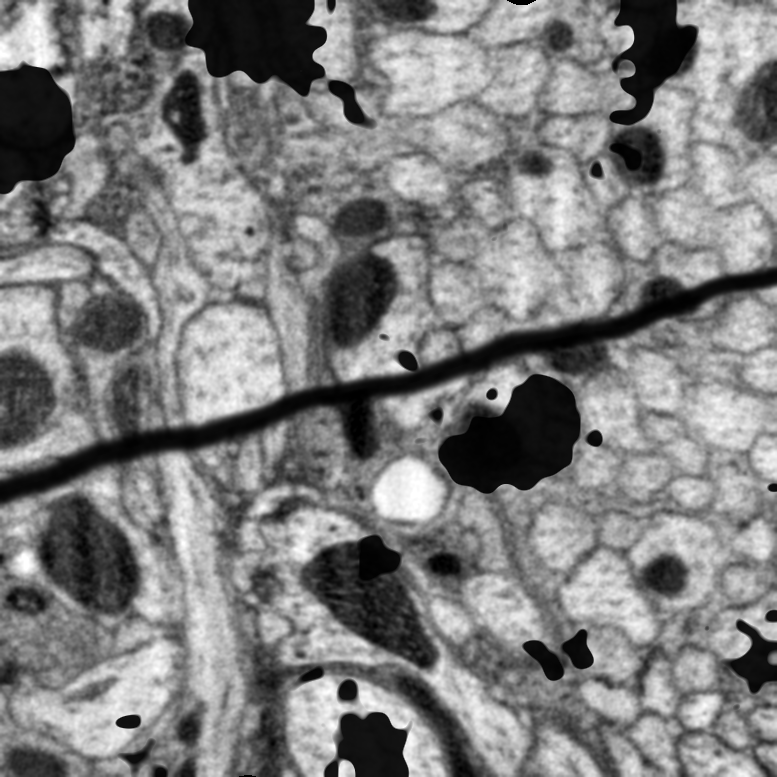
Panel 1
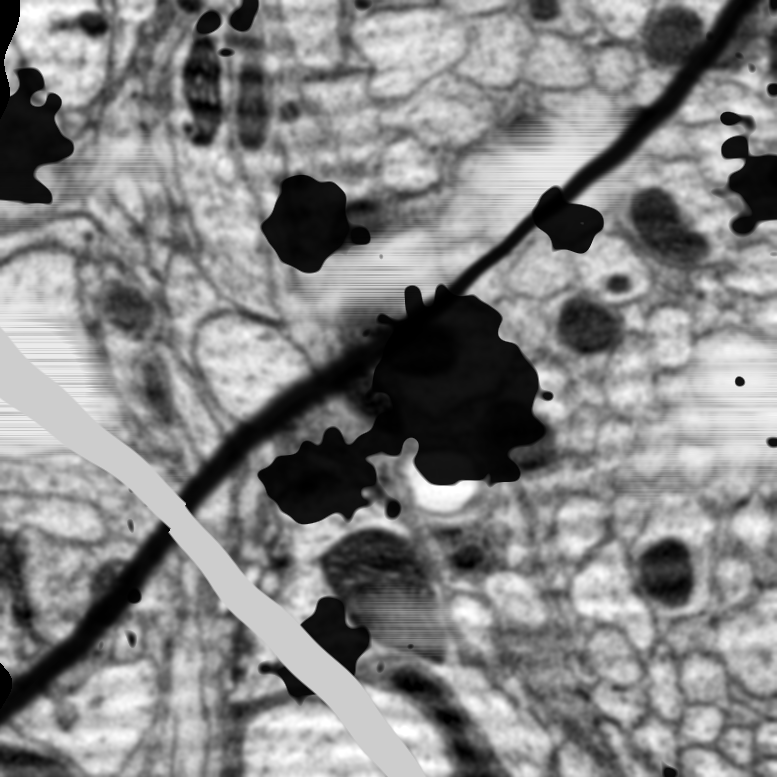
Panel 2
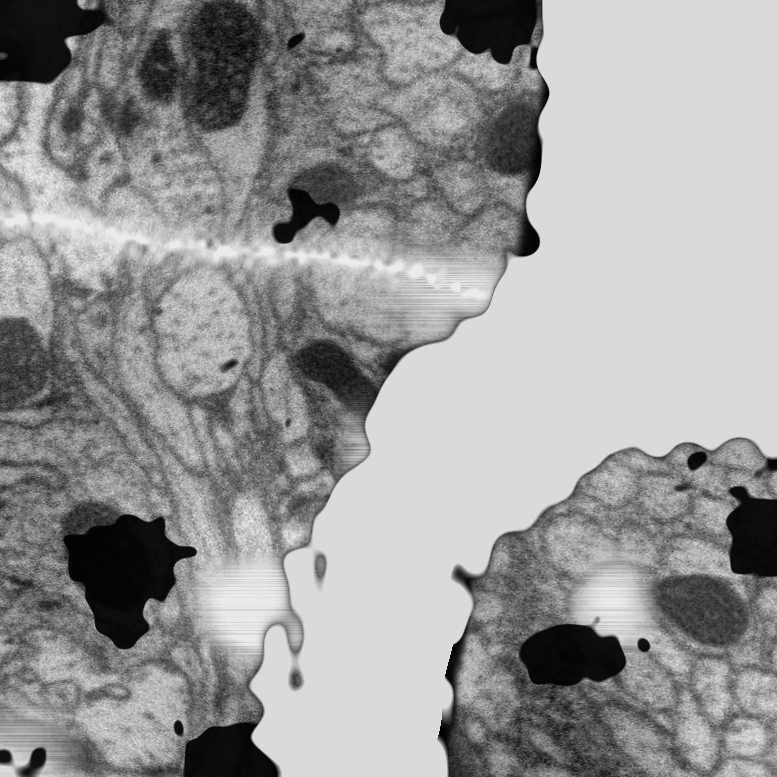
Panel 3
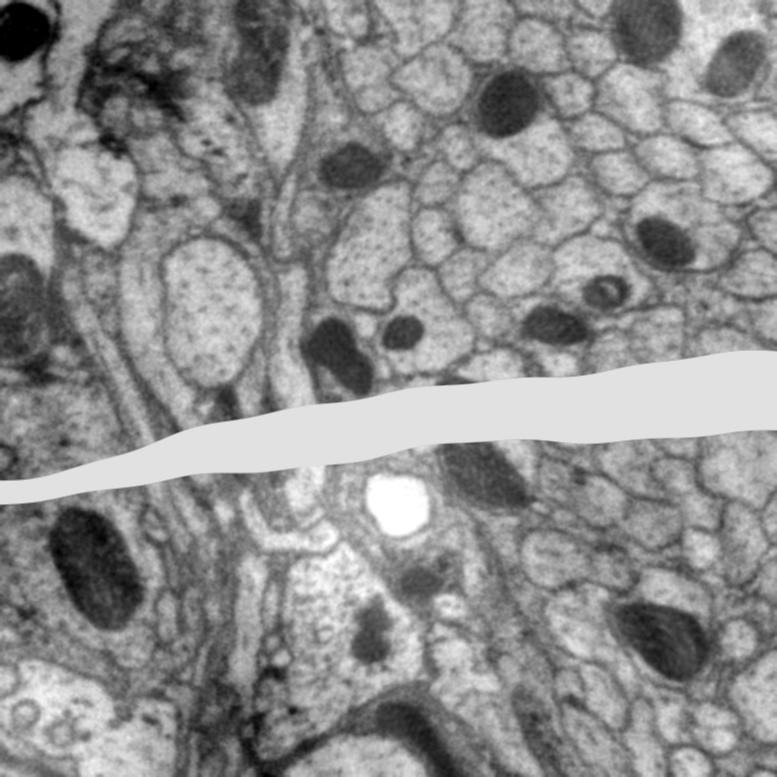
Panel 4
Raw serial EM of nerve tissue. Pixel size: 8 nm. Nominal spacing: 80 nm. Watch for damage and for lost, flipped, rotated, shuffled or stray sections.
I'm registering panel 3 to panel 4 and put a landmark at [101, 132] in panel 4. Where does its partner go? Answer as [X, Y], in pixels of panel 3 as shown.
[73, 176]

